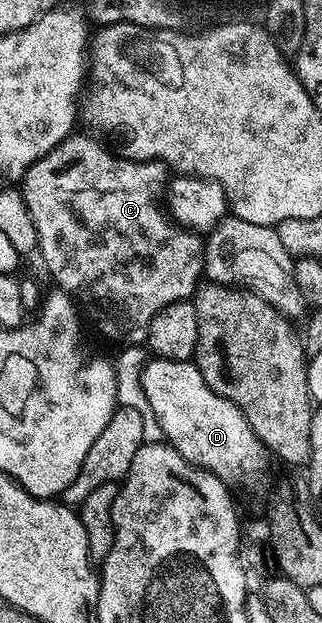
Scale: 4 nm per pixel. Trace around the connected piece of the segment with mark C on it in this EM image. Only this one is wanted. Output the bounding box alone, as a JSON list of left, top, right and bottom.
[21,133,205,344]

